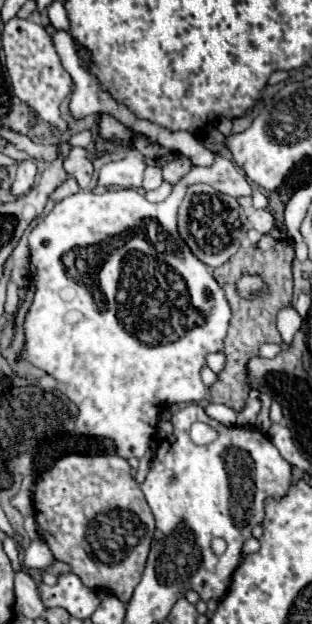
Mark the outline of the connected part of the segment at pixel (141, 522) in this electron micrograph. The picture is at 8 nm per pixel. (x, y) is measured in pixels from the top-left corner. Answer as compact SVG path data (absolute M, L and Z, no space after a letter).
M114 454L60 458L36 480L34 512L40 536L60 562L68 564L86 586L112 592L128 604L144 572L154 518L124 458Z

